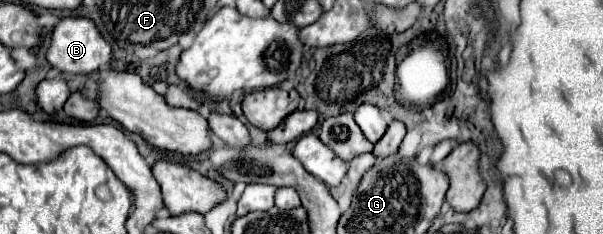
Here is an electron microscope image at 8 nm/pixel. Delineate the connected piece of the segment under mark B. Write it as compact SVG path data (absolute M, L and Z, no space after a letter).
M62 18L50 38L50 46L46 50L46 60L52 68L56 68L62 74L88 74L96 72L100 68L108 68L112 60L112 48L110 44L100 36L94 22L90 18Z

